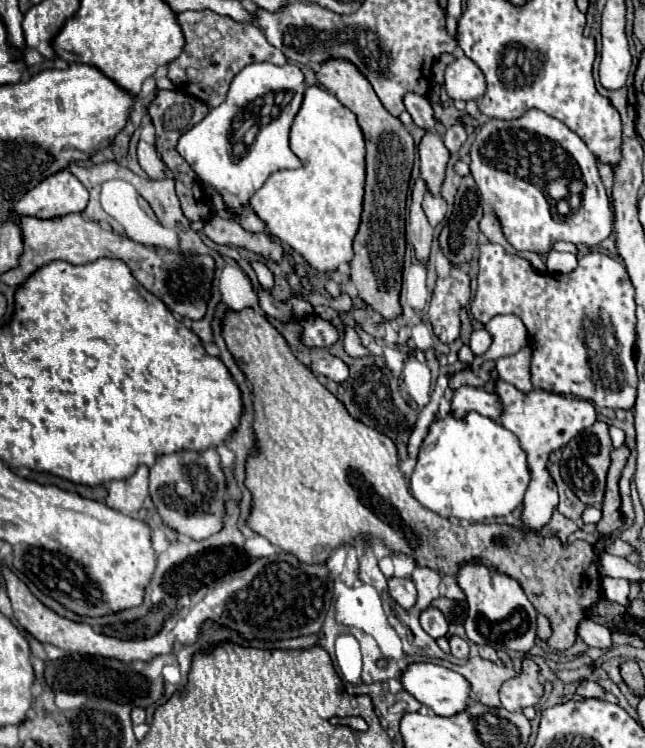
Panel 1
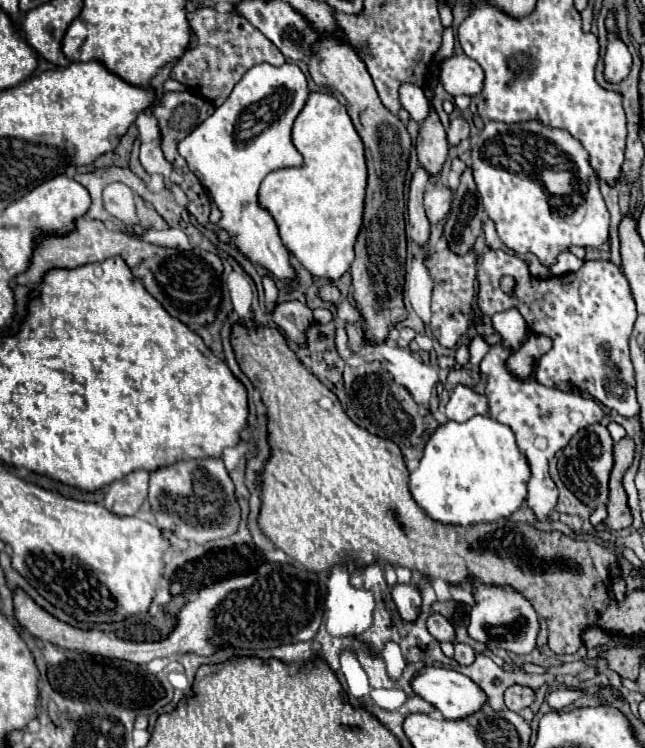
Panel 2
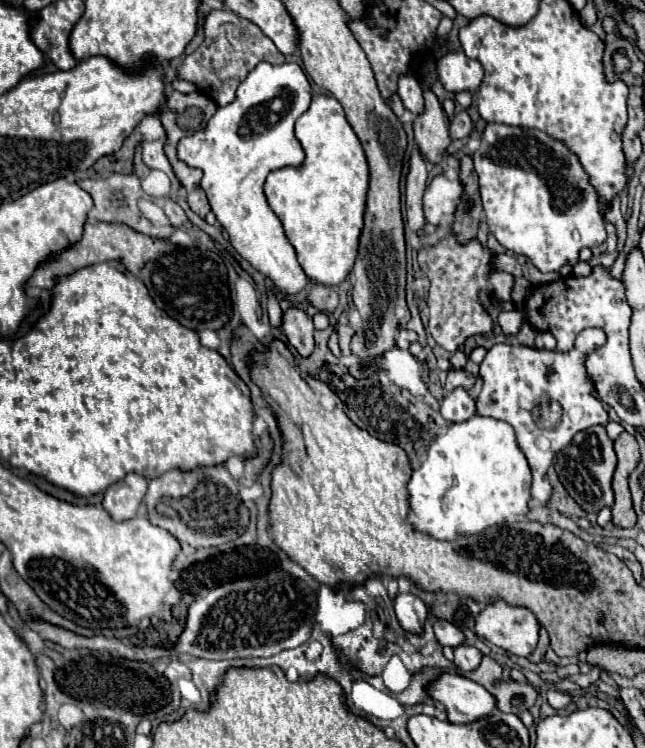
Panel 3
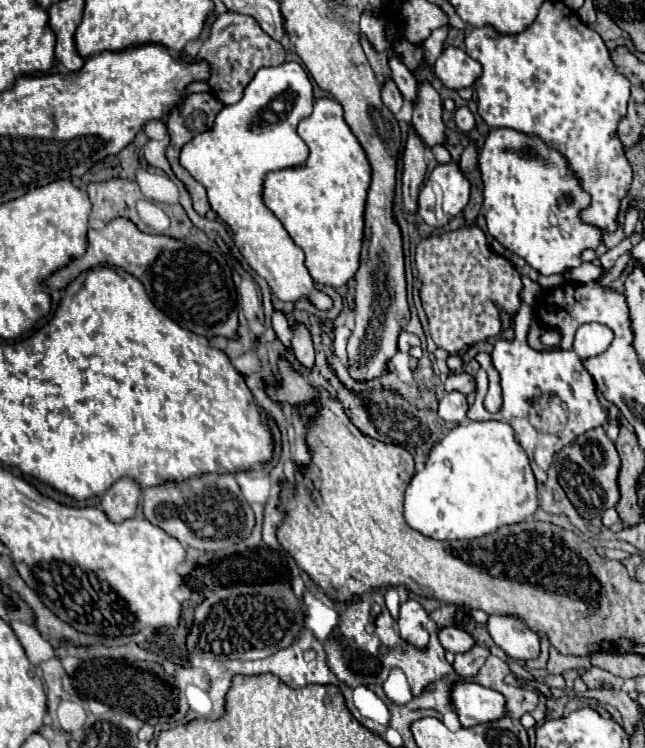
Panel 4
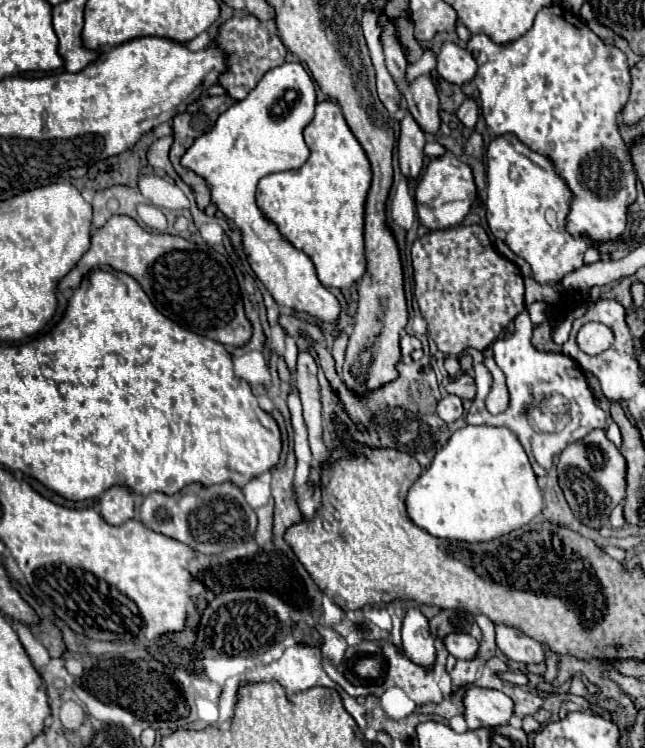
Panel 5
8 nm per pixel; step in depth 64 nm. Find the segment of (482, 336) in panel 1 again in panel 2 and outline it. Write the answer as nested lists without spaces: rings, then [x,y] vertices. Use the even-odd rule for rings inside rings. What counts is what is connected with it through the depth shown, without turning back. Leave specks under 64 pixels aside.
[[[476,336],[476,338],[472,340],[472,344],[470,344],[470,363],[479,365],[480,360],[482,360],[486,352],[488,352],[488,348],[490,348],[490,346],[484,342],[484,338],[482,338],[482,336]]]

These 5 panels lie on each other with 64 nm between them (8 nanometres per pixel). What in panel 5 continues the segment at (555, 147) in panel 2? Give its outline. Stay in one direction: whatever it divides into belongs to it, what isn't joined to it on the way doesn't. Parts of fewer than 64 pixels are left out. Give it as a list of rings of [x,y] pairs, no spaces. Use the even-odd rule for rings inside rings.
[[[498,136],[488,146],[486,172],[486,218],[492,234],[504,240],[510,250],[524,258],[534,272],[538,284],[556,284],[566,274],[582,266],[582,256],[590,248],[590,238],[576,240],[564,232],[564,216],[568,214],[568,200],[572,192],[564,188],[564,180],[552,172],[552,162],[538,152],[524,148],[516,136]]]

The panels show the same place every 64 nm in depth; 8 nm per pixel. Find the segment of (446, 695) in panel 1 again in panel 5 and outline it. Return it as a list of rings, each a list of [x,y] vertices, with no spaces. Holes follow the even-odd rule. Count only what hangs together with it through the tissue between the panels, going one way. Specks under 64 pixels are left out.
[[[472,686],[464,698],[466,722],[472,730],[476,728],[496,728],[510,722],[514,716],[514,702],[498,690],[486,690]]]

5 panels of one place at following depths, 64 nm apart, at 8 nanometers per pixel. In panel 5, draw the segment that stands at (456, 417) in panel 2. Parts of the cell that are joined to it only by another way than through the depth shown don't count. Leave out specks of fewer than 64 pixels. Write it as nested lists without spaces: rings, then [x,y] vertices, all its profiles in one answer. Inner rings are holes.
[[[444,396],[440,402],[438,402],[438,416],[446,422],[446,424],[452,424],[456,422],[460,416],[462,416],[462,400],[458,396]]]

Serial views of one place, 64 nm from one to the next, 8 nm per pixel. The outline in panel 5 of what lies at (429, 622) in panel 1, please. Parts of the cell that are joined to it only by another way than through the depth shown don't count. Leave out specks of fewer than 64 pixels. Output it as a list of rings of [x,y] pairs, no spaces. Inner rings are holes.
[[[470,634],[446,636],[444,644],[456,660],[474,660],[478,656],[478,642]]]

